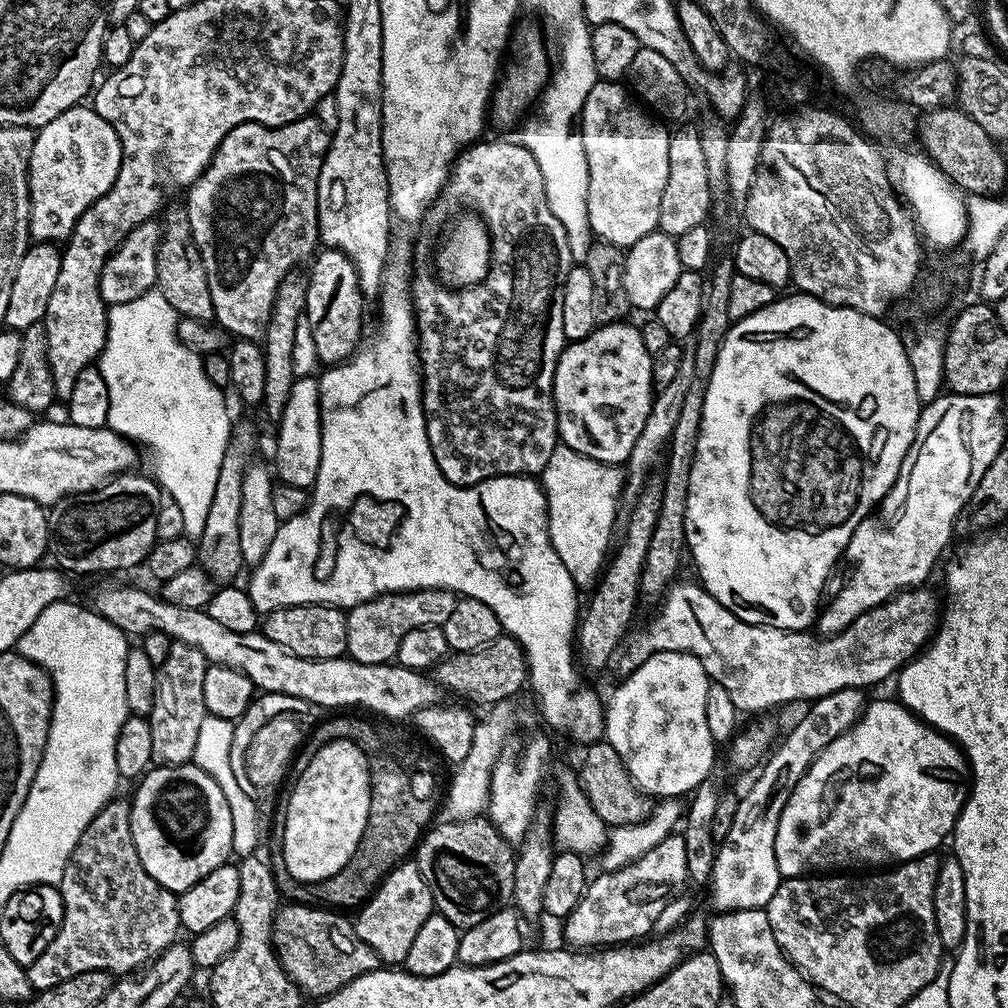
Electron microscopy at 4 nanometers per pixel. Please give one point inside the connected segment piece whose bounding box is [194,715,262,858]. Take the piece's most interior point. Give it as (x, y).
(217, 735)

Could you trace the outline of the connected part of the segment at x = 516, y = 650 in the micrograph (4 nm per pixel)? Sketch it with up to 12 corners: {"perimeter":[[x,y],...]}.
{"perimeter":[[502,634],[452,652],[434,669],[441,689],[495,706],[529,683],[528,653]]}

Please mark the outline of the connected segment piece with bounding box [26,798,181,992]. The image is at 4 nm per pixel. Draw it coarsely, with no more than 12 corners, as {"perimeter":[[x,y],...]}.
{"perimeter":[[127,799],[86,826],[60,929],[26,968],[50,990],[135,973],[177,941],[177,893],[146,874]]}

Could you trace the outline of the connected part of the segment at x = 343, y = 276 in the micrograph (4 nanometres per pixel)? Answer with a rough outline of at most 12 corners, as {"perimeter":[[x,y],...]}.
{"perimeter":[[317,251],[303,319],[324,366],[362,344],[366,301],[354,262]]}

